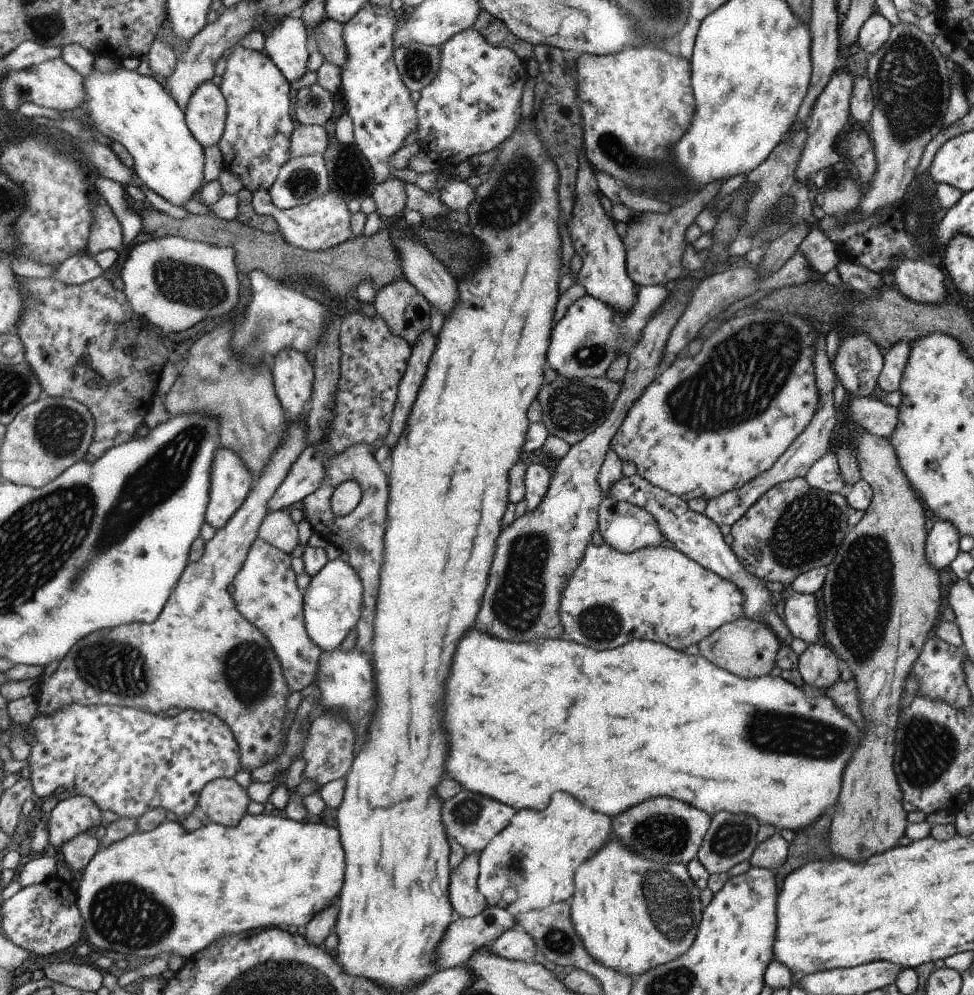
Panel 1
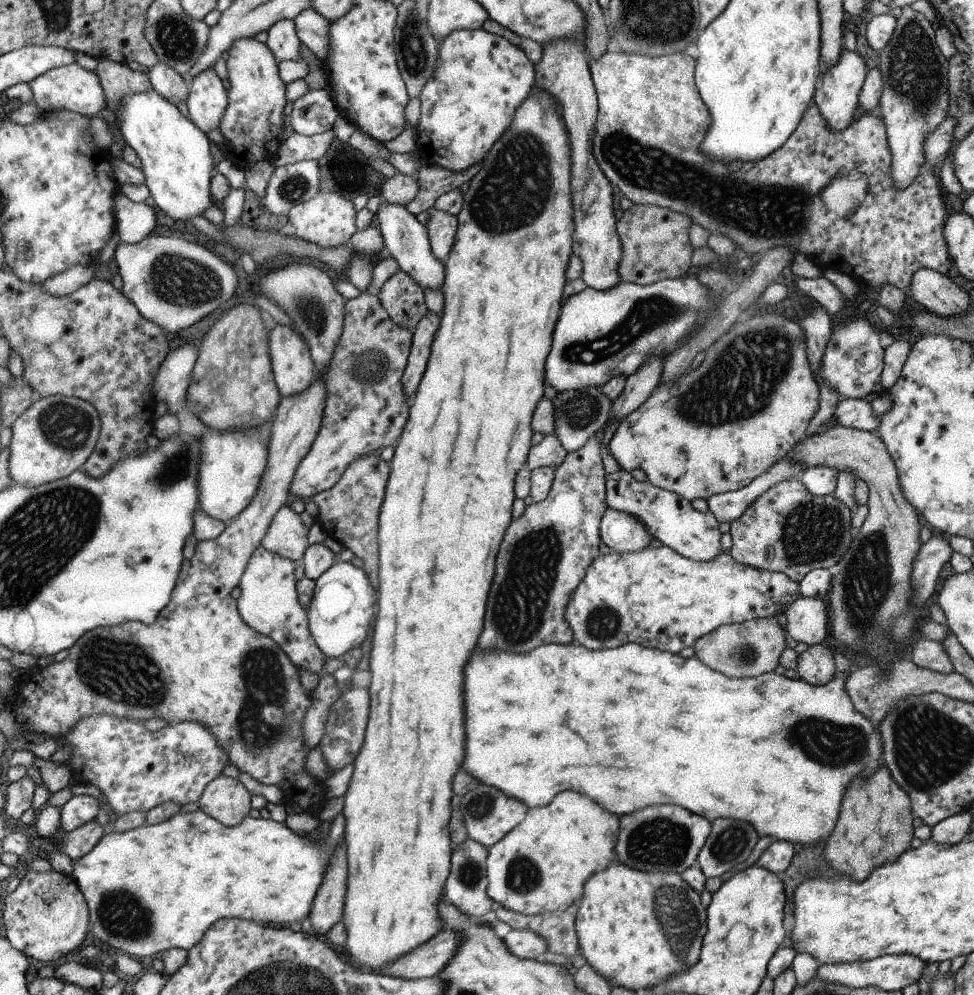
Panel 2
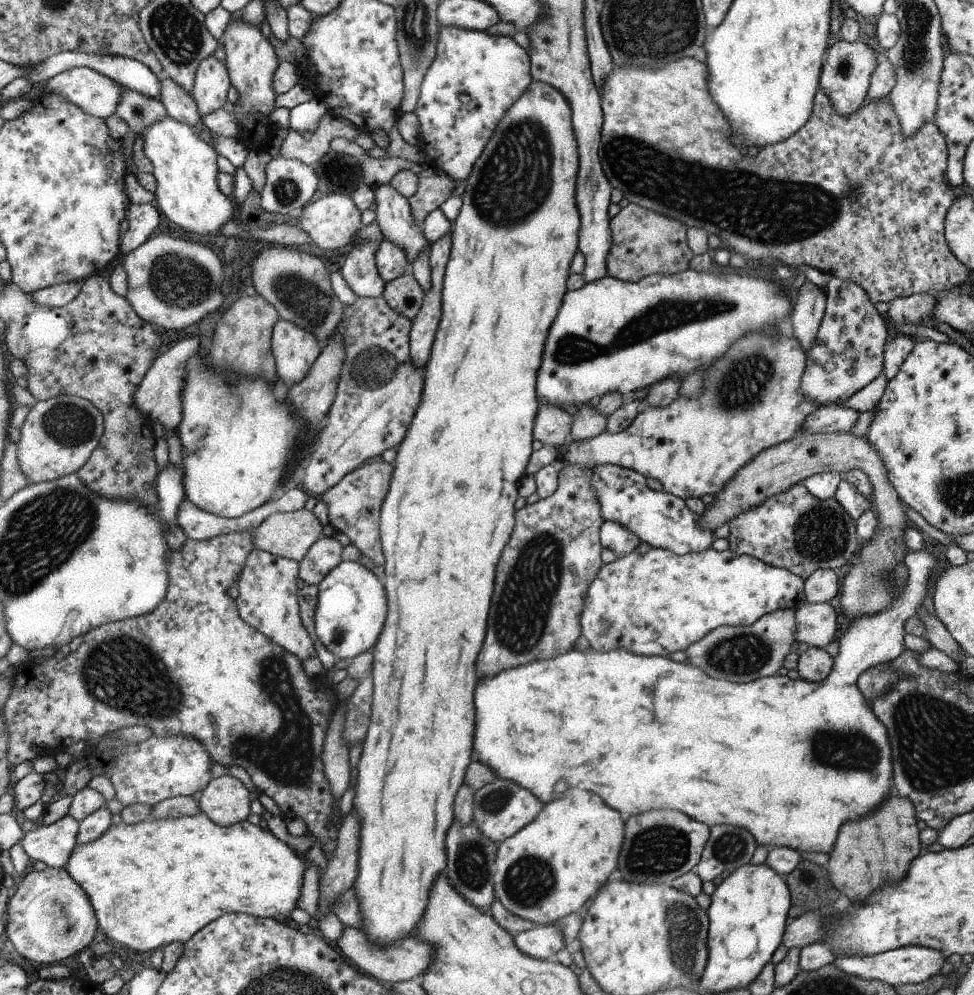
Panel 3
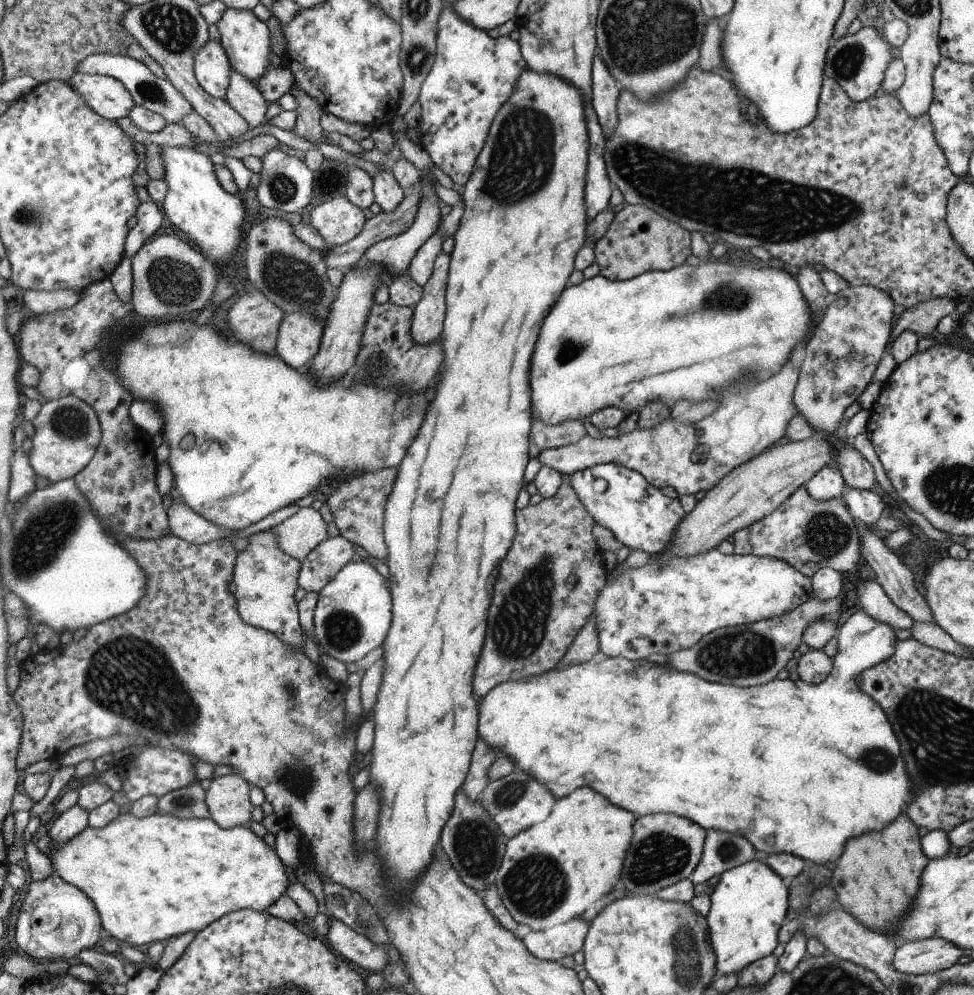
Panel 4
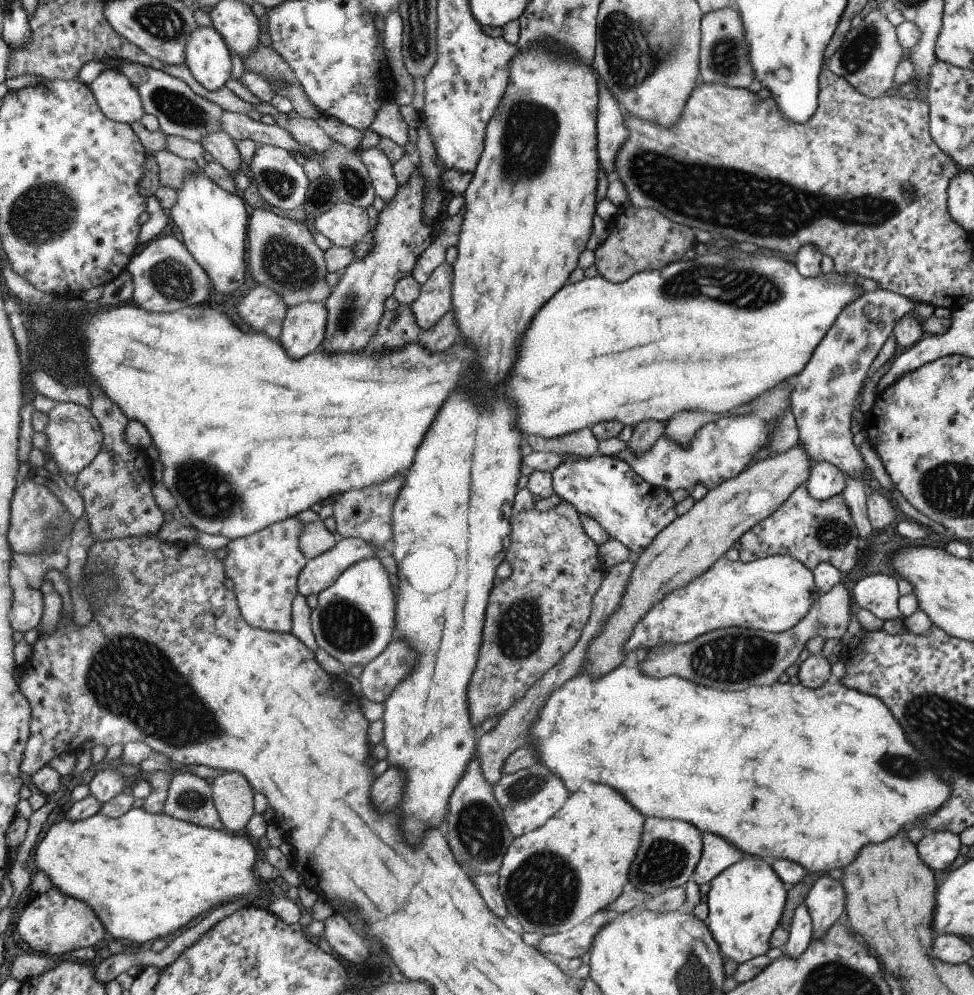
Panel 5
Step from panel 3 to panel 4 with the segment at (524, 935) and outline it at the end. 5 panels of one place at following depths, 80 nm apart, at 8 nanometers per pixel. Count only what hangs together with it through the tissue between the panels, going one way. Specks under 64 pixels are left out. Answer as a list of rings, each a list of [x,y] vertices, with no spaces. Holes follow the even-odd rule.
[[[572,919],[570,923],[564,923],[547,931],[530,931],[524,939],[524,944],[535,953],[537,957],[545,961],[559,961],[565,956],[573,956],[583,948],[584,939],[589,929],[589,922],[584,919]]]

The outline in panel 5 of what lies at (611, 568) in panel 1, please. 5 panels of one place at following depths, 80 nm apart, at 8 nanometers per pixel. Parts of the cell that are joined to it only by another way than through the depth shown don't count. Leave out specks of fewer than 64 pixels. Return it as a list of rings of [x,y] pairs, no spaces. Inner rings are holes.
[[[770,555],[749,563],[729,561],[724,556],[704,575],[686,587],[677,589],[665,597],[656,607],[647,612],[647,616],[637,625],[633,635],[624,646],[625,653],[644,646],[646,651],[658,643],[687,643],[710,631],[738,627],[769,633],[783,633],[798,625],[819,600],[820,588],[817,587],[814,572],[798,559],[788,555]]]

